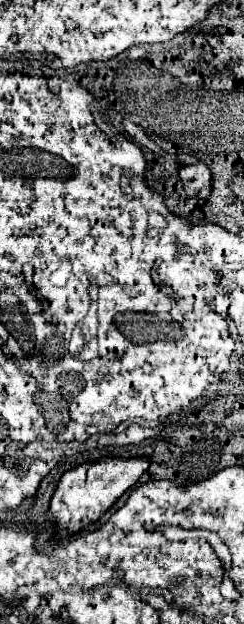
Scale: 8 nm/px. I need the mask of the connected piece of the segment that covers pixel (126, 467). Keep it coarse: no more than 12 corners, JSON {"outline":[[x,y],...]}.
{"outline":[[107,458],[65,472],[51,500],[57,536],[99,520],[149,468]]}

